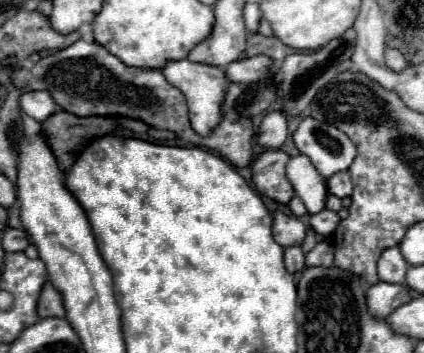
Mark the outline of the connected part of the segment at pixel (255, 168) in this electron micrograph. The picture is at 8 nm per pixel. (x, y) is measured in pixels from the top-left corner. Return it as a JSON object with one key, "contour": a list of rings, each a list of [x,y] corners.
{"contour":[[[265,150],[251,164],[251,178],[257,192],[283,206],[295,196],[295,190],[285,176],[287,160],[289,156],[283,150]]]}

